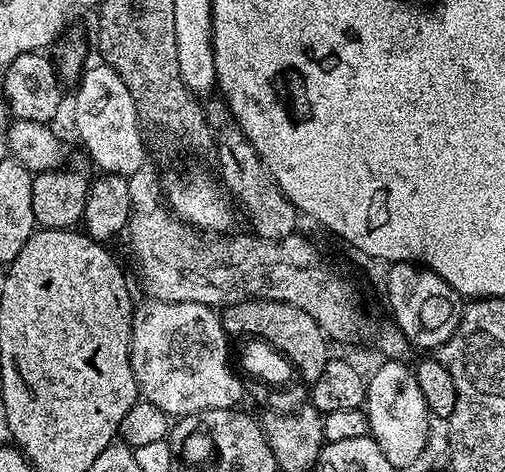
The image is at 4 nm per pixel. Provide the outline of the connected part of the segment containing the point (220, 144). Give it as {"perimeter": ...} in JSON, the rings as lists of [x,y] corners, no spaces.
{"perimeter":[[[211,98],[211,99],[215,99],[215,100],[211,100],[209,102],[206,101],[205,111],[207,114],[207,121],[209,122],[209,126],[211,127],[211,131],[214,132],[214,134],[215,134],[215,147],[213,149],[213,156],[216,156],[216,158],[219,159],[220,174],[218,173],[218,175],[221,177],[221,183],[222,183],[224,189],[226,189],[226,191],[228,193],[230,193],[230,195],[232,197],[237,198],[237,200],[238,200],[238,196],[239,196],[240,201],[238,200],[238,203],[241,205],[241,208],[242,208],[241,203],[243,203],[243,208],[245,211],[247,211],[247,216],[249,219],[251,219],[252,226],[255,227],[255,228],[252,228],[254,235],[262,236],[264,240],[280,241],[280,240],[285,239],[286,236],[290,236],[290,235],[292,235],[292,233],[294,233],[296,231],[295,223],[297,223],[298,220],[301,220],[300,213],[295,211],[293,202],[289,202],[289,198],[281,190],[281,186],[277,186],[277,178],[273,178],[273,174],[269,174],[269,166],[265,166],[265,162],[261,162],[261,154],[257,154],[257,150],[253,150],[253,142],[249,142],[249,138],[245,138],[245,134],[241,130],[241,126],[233,118],[233,114],[231,113],[231,108],[229,107],[229,105],[227,105],[227,101],[222,98]]]}

